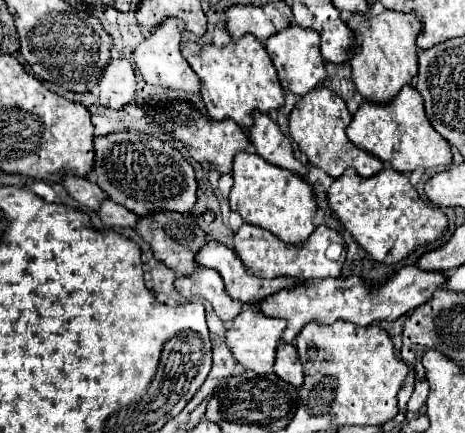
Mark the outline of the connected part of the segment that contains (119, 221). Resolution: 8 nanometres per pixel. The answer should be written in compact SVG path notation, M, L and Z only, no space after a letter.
M106 199L98 211L100 219L108 225L108 227L134 227L138 223L138 215L134 215L132 211L128 211L126 207Z

